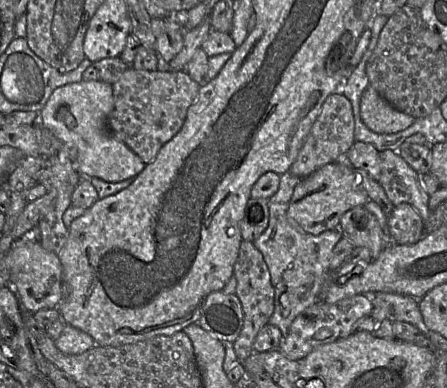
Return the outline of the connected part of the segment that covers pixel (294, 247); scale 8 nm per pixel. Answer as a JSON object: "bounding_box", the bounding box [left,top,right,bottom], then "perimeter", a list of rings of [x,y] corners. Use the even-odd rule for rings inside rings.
{"bounding_box":[253,203,343,338],"perimeter":[[[270,203],[268,226],[253,241],[267,264],[275,291],[274,312],[268,324],[278,327],[283,338],[294,319],[321,299],[321,288],[330,275],[334,246],[343,237],[338,229],[312,235],[296,228],[287,218],[287,208],[288,203]]]}

